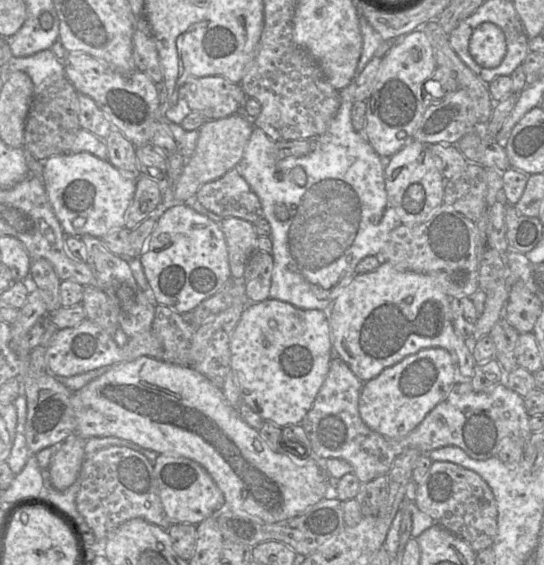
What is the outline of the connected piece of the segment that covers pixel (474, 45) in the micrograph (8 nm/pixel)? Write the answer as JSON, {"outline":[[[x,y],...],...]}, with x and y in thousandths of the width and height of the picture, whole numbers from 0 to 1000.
{"outline":[[[890,39],[877,46],[862,71],[862,94],[886,120],[915,119],[932,90],[925,55],[910,42]]]}

